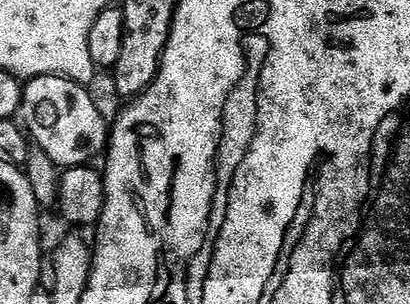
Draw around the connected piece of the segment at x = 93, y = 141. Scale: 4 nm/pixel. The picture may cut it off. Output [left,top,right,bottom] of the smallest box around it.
[19,75,110,169]

